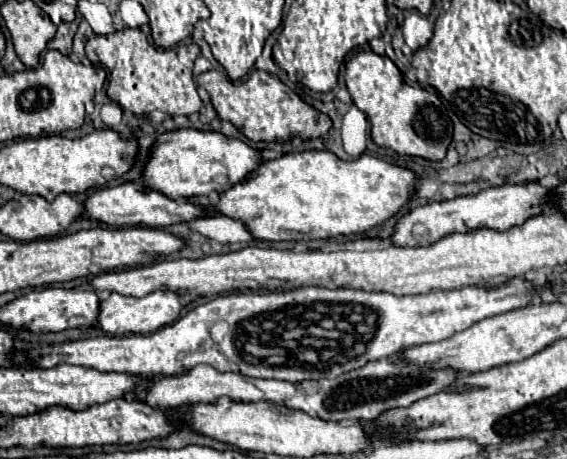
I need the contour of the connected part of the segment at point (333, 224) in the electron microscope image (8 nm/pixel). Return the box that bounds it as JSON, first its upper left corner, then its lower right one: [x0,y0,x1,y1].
[213,150,415,242]

